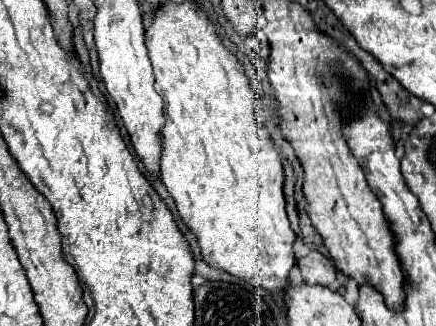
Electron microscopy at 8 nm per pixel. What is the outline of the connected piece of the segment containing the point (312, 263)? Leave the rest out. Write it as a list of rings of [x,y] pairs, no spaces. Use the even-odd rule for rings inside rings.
[[[310,251],[306,257],[298,259],[298,267],[302,271],[304,283],[308,283],[308,285],[328,287],[336,279],[336,267],[332,265],[330,259],[326,259],[318,251]]]

